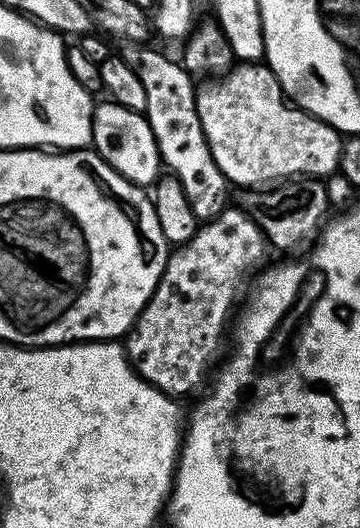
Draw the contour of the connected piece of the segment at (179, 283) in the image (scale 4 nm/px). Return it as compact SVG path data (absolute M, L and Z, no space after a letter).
M226 206L218 216L203 223L187 244L169 253L166 269L154 291L156 300L147 302L138 315L142 319L140 372L147 381L156 382L171 398L186 396L201 386L210 363L222 348L230 311L263 271L266 252L266 233L253 215Z

